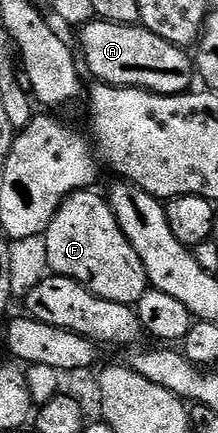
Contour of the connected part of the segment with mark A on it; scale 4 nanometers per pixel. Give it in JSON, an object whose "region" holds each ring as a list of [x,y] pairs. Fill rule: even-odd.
{"region":[[[95,21],[81,28],[84,67],[99,83],[113,87],[135,87],[154,95],[184,95],[196,83],[196,63],[183,48],[156,37],[148,28],[128,23]]]}

